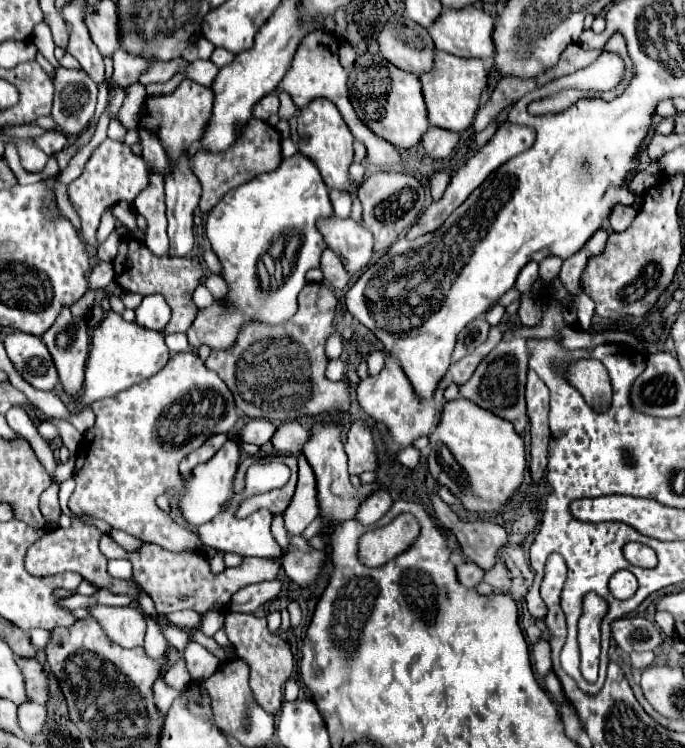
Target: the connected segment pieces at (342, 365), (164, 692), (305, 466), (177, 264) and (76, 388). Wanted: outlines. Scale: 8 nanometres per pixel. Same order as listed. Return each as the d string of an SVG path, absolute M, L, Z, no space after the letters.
M333 359L327 367L327 377L333 381L339 381L341 377L345 377L345 369L347 369L347 363L343 359Z
M159 679L155 683L155 701L157 701L157 707L161 707L159 711L161 713L167 713L171 703L173 703L173 697L177 697L177 691L171 691L171 687L165 683L165 679Z
M299 455L299 481L295 495L285 511L285 527L289 533L303 533L305 527L317 517L319 505L317 505L317 487L315 487L315 475L303 455Z
M123 237L119 241L119 255L113 259L113 267L115 267L115 281L119 283L121 289L125 291L133 291L139 295L151 295L151 293L161 293L167 303L173 309L173 317L165 329L167 333L175 333L175 331L187 331L197 315L197 305L193 303L191 295L197 289L197 285L201 283L203 277L203 269L201 265L197 265L191 259L181 259L181 257L157 257L151 255L151 251L147 249L147 245L143 241L137 241L133 237Z
M63 307L59 319L55 319L53 327L49 327L41 339L55 361L65 393L77 397L81 393L83 369L89 355L85 317L75 317L69 307Z

